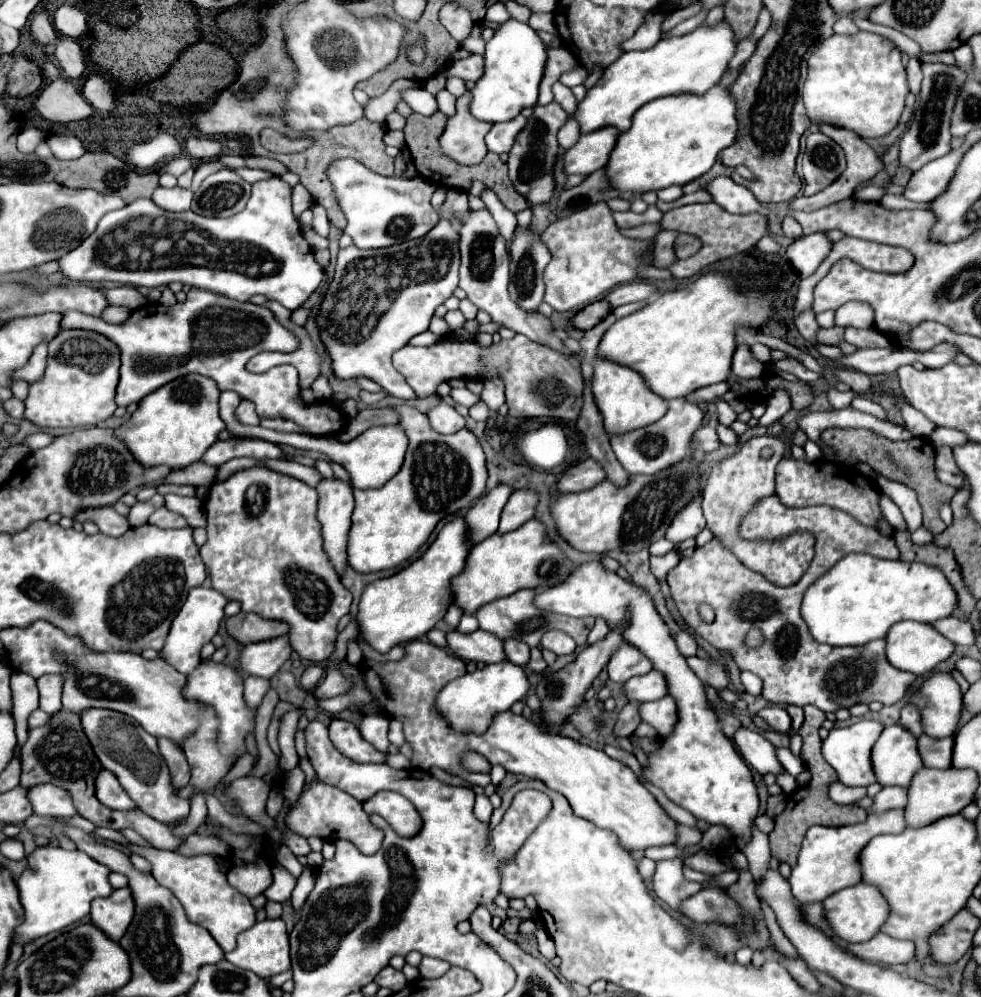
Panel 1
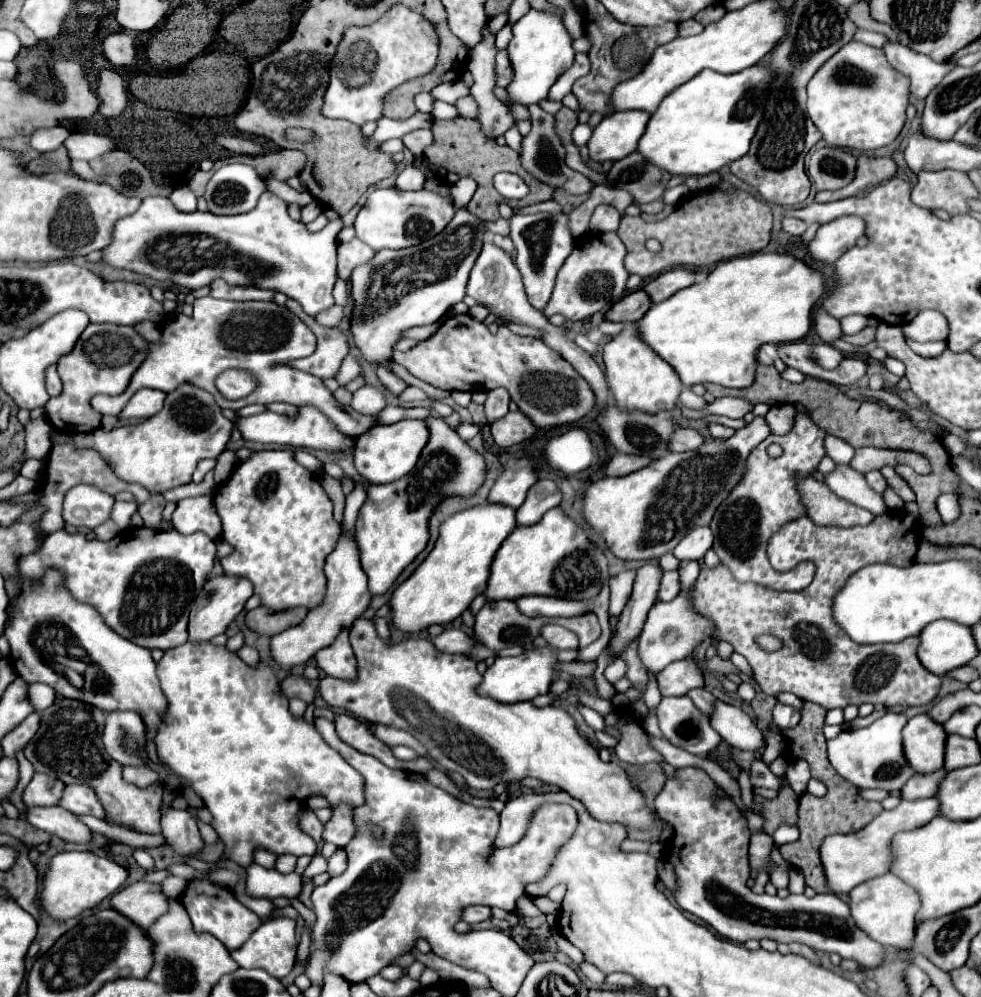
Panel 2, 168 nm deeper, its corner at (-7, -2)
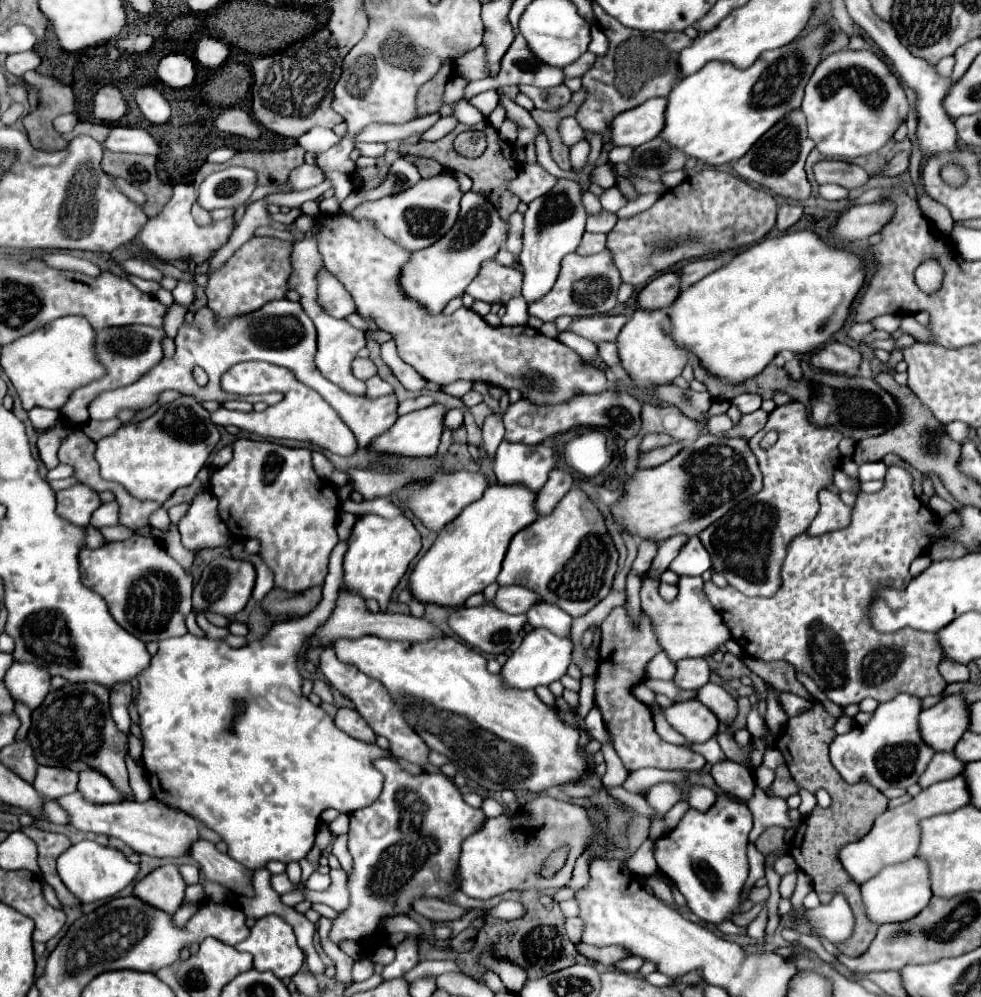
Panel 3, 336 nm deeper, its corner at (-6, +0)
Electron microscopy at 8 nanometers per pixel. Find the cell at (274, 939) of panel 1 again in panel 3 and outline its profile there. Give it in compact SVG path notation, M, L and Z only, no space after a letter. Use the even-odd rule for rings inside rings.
M275 914L259 918L255 922L255 926L251 928L251 936L247 940L239 942L235 948L239 952L249 952L253 956L253 968L257 968L261 972L269 970L277 978L287 978L287 976L297 974L299 968L301 968L301 964L303 964L303 960L305 960L301 948L295 942L295 934L293 934L291 926L283 918L279 918Z

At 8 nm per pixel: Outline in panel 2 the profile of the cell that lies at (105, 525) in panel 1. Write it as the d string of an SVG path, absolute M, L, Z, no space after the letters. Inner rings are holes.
M78 484L70 488L64 496L62 504L62 516L64 522L70 526L84 526L84 528L96 528L102 522L110 518L114 498L110 494L104 494L102 490Z

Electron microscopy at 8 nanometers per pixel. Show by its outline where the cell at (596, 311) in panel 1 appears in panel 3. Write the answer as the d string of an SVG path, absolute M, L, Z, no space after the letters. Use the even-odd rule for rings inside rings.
M665 272L651 280L637 294L637 308L641 310L663 310L667 308L679 294L679 278L675 272Z

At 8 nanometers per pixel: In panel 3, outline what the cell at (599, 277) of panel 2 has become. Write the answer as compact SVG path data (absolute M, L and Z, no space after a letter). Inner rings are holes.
M603 250L593 256L579 256L567 254L561 262L561 272L555 286L545 294L545 298L533 302L529 306L529 314L537 316L543 322L553 322L557 316L595 316L607 314L611 308L617 306L617 290L621 284L619 270L615 268L611 250Z

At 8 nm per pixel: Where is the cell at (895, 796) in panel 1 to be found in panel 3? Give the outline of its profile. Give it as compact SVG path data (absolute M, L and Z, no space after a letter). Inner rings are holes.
M937 752L931 758L931 764L927 764L923 776L919 776L917 784L921 788L929 788L935 782L943 782L959 776L961 770L963 770L963 762L959 762L951 752Z

